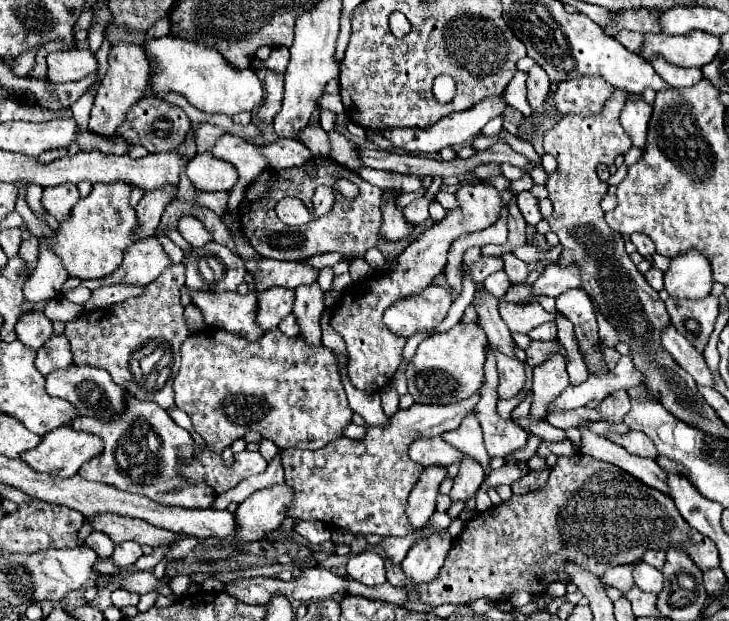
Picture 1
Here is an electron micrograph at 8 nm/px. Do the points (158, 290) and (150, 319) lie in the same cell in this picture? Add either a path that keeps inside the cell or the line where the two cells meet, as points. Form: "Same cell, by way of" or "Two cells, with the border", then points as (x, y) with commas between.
Same cell, by way of (143, 305)

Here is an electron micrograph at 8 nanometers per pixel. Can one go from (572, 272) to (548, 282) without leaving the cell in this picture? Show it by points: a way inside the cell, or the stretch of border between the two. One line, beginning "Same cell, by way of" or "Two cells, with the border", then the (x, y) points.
Same cell, by way of (560, 275)

